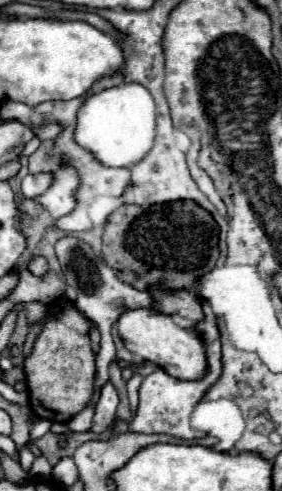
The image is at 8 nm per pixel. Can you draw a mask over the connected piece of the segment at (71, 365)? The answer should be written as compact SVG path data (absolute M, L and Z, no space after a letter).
M65 304L65 312L53 316L39 338L35 340L31 356L25 360L27 390L31 410L37 418L51 422L69 422L79 414L91 398L95 378L95 354L89 342L89 322L75 312L73 304Z

